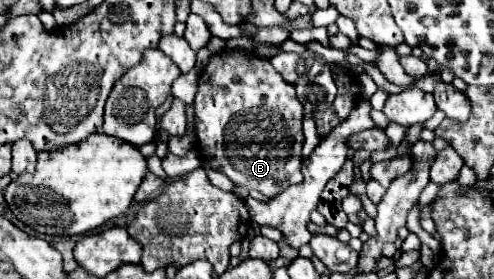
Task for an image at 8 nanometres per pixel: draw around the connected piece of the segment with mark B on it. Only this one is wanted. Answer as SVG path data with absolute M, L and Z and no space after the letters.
M217 53L205 67L199 89L195 95L195 127L199 135L197 151L209 165L223 171L235 185L245 189L257 189L265 197L277 195L289 185L301 183L301 147L303 147L303 107L295 95L295 89L283 81L283 77L271 67L271 61L259 55L245 53Z

